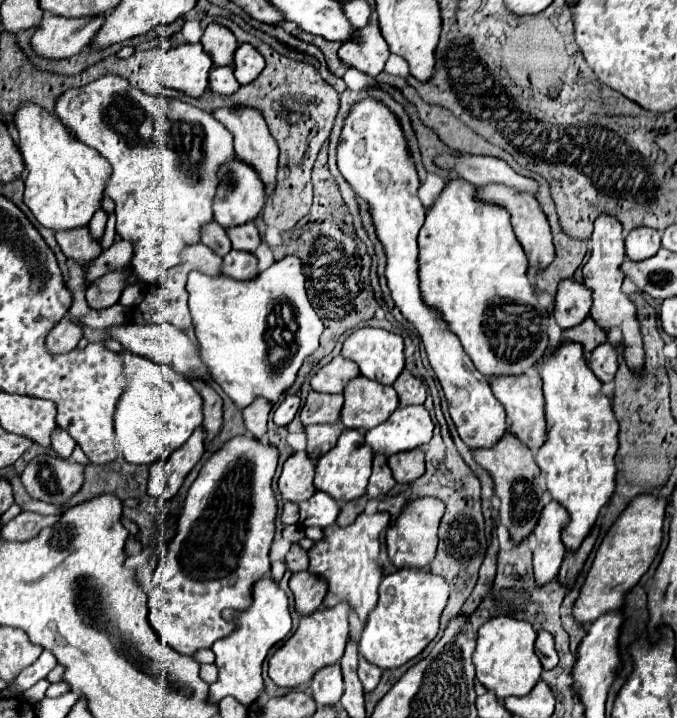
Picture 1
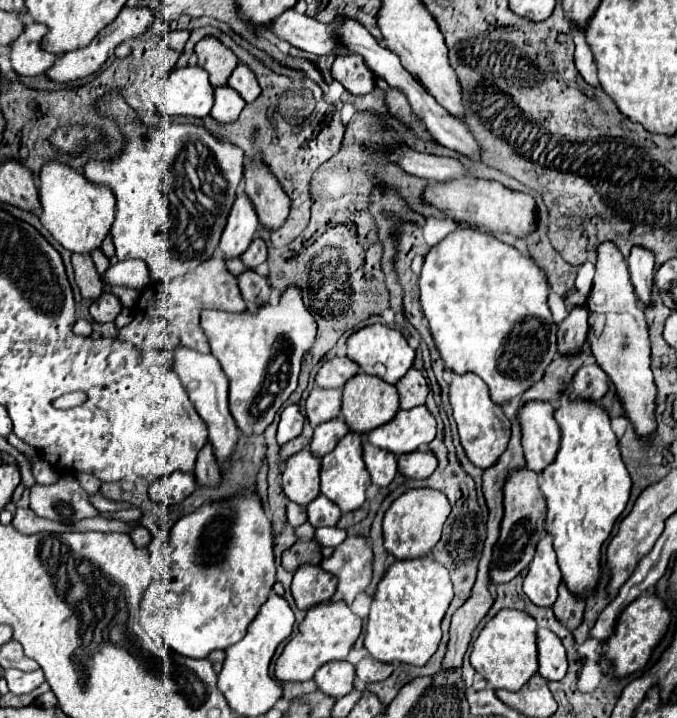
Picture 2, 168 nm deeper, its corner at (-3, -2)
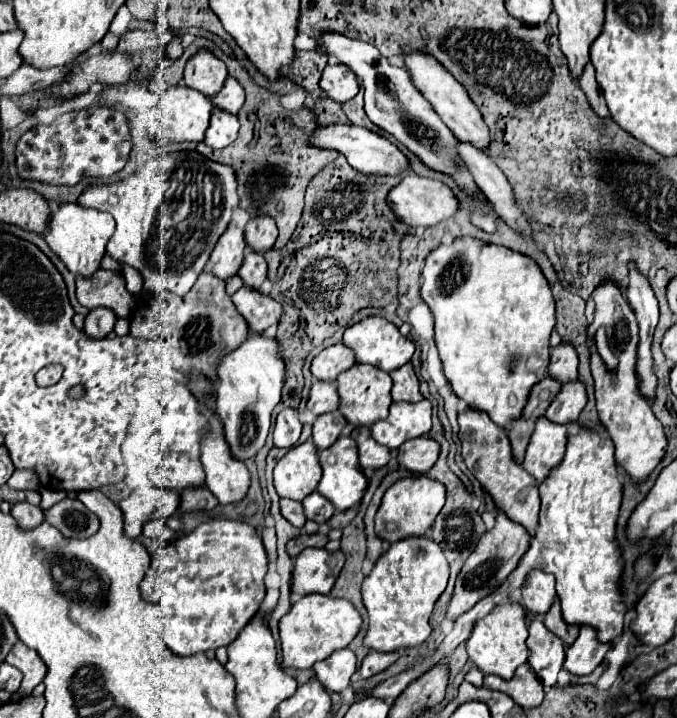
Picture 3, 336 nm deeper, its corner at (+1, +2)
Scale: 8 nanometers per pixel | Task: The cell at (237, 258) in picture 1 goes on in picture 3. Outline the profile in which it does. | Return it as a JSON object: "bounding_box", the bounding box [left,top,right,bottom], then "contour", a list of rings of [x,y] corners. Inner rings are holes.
{"bounding_box":[231,286,281,332],"contour":[[[241,286],[231,296],[231,300],[245,316],[251,332],[265,332],[281,318],[281,304],[275,302],[271,296],[261,294],[259,290],[251,290],[249,286]]]}

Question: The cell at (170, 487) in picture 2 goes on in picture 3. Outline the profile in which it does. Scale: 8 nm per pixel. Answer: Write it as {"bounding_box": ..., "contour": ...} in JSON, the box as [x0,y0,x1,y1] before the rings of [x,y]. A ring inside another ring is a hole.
{"bounding_box":[119,486,179,538],"contour":[[[157,486],[137,488],[127,500],[119,502],[125,522],[125,534],[137,538],[141,534],[143,522],[151,518],[165,520],[179,508],[179,494],[167,492]]]}

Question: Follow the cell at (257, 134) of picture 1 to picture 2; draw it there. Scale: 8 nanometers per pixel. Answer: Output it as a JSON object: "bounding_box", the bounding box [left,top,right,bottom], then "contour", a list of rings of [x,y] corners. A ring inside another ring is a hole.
{"bounding_box":[243,160,291,232],"contour":[[[259,160],[249,162],[243,190],[251,204],[255,206],[261,228],[269,232],[279,230],[287,220],[291,200],[283,194],[279,182],[271,178],[271,172]]]}

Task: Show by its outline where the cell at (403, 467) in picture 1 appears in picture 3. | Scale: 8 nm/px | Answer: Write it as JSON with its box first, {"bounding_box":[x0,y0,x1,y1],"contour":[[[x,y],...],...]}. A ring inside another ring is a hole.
{"bounding_box":[397,438,439,474],"contour":[[[413,438],[407,440],[403,446],[399,446],[399,454],[397,454],[397,462],[411,470],[411,472],[419,472],[425,474],[439,456],[439,444],[431,438]]]}

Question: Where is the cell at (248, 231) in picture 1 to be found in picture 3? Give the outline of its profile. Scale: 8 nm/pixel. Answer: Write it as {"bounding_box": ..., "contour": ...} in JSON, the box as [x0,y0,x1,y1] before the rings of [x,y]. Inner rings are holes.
{"bounding_box":[239,248,267,288],"contour":[[[247,248],[243,266],[239,268],[239,276],[243,278],[243,282],[247,286],[259,288],[261,282],[265,280],[265,276],[267,276],[267,262],[265,262],[263,254],[255,254],[251,248]]]}

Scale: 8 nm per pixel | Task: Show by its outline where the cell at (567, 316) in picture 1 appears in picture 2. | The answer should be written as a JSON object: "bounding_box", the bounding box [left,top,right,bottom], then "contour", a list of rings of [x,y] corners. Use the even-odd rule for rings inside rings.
{"bounding_box":[557,306,587,356],"contour":[[[577,306],[569,312],[569,316],[559,324],[557,332],[557,348],[563,356],[579,354],[587,340],[587,310]]]}

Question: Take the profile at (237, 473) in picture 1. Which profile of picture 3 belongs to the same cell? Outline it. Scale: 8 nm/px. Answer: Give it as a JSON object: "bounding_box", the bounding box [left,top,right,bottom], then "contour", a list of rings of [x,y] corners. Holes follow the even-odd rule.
{"bounding_box":[141,520,267,656],"contour":[[[209,520],[179,540],[169,542],[153,556],[151,568],[141,582],[141,596],[145,602],[167,606],[169,614],[165,620],[163,640],[175,654],[191,656],[195,652],[229,646],[237,638],[237,634],[257,614],[265,598],[265,574],[267,554],[259,532],[251,524],[239,520]]]}

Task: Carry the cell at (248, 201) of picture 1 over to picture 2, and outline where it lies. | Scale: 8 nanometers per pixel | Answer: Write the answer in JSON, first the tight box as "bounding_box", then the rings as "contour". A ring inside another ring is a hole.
{"bounding_box":[219,190,259,260],"contour":[[[239,190],[237,200],[229,214],[227,226],[223,230],[221,242],[219,242],[223,260],[239,258],[253,242],[253,234],[257,228],[259,228],[259,220],[255,218],[255,210],[253,210],[249,198]]]}

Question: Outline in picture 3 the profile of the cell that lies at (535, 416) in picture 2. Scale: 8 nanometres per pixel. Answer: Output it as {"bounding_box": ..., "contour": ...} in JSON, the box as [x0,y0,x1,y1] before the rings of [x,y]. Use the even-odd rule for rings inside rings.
{"bounding_box":[523,418,567,482],"contour":[[[539,418],[525,452],[523,468],[537,482],[543,482],[551,468],[555,468],[563,460],[565,444],[567,426],[555,426],[555,422],[547,422],[547,418]]]}

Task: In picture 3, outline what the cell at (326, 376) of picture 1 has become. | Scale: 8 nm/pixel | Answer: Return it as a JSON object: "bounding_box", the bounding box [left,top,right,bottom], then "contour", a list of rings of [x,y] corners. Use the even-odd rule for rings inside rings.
{"bounding_box":[311,344,355,382],"contour":[[[335,344],[321,350],[311,362],[311,374],[325,382],[335,382],[337,376],[355,364],[355,354],[345,344]]]}

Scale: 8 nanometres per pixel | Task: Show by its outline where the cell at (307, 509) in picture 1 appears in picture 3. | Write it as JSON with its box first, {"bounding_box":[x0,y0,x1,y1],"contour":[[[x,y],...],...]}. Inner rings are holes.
{"bounding_box":[303,490,335,524],"contour":[[[317,490],[311,492],[303,500],[303,510],[305,510],[307,520],[313,520],[317,524],[325,524],[335,514],[335,508],[331,506],[331,502],[327,498],[323,498]]]}

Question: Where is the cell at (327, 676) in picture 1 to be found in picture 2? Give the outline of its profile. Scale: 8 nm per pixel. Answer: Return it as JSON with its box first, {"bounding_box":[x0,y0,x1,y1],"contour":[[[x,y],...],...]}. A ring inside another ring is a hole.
{"bounding_box":[315,660,355,698],"contour":[[[347,660],[327,662],[315,672],[315,682],[321,692],[333,698],[341,698],[353,690],[355,668]]]}

